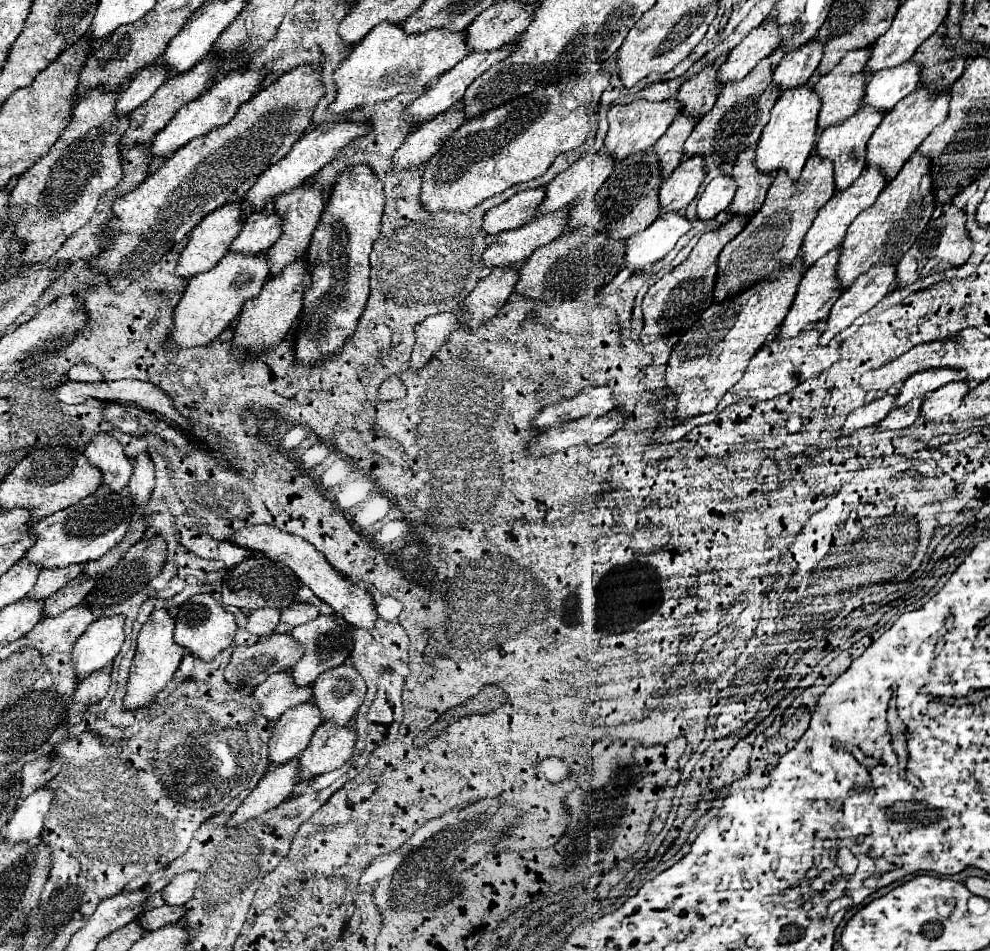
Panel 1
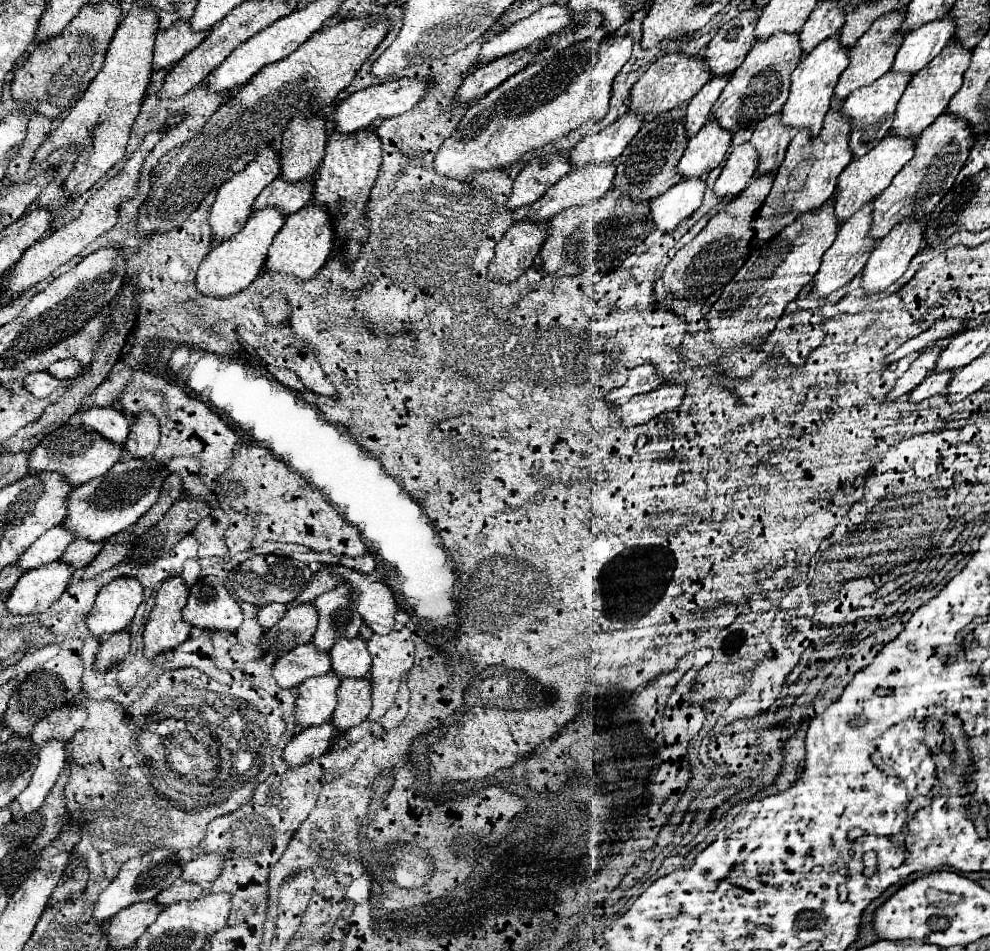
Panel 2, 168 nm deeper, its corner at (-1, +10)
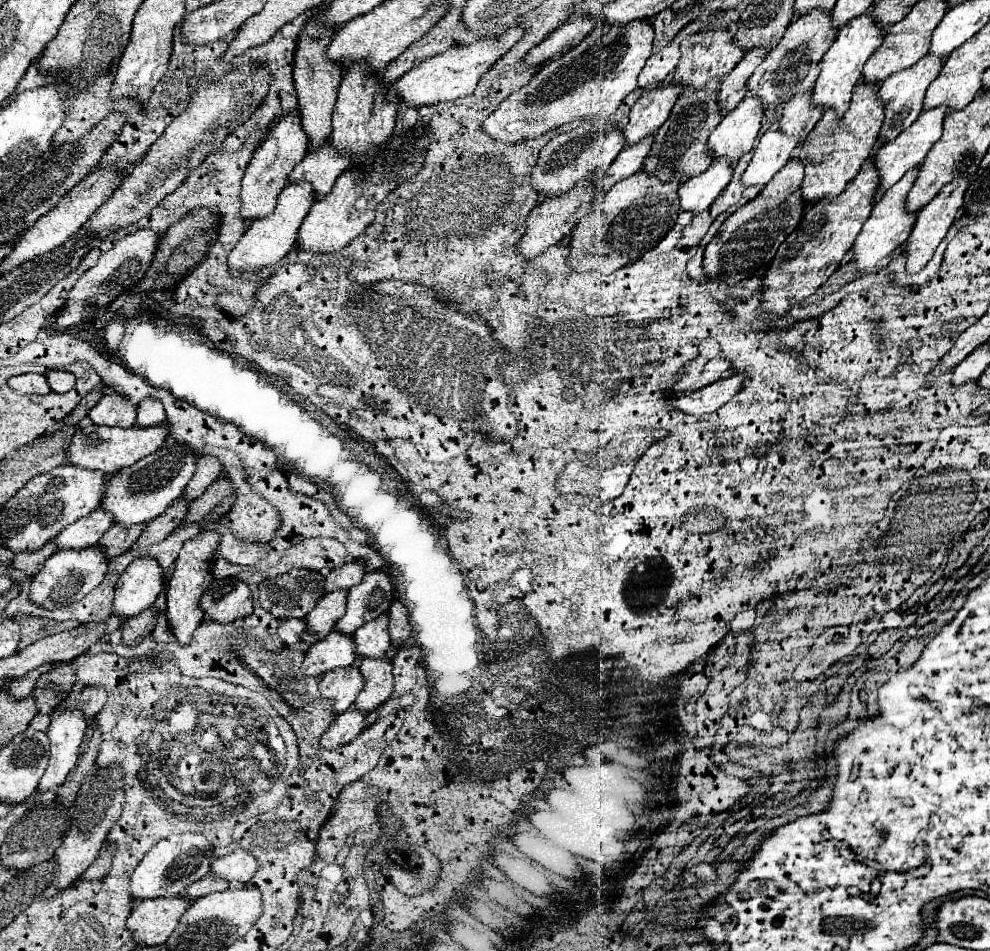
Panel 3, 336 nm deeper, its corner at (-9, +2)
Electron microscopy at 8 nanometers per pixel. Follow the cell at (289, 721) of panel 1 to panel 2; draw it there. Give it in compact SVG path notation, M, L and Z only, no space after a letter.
M333 673L303 681L297 689L297 701L293 711L295 725L305 731L309 727L323 725L323 721L329 721L337 705L339 683L339 677Z

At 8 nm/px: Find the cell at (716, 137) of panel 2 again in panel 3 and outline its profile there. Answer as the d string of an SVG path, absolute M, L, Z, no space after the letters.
M747 95L731 113L727 113L709 137L713 159L727 157L735 163L739 157L749 153L761 129L763 111L759 97Z

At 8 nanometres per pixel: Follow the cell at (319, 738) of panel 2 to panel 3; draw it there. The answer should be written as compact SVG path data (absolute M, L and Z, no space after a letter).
M355 707L343 711L335 719L335 723L327 729L327 733L323 735L323 739L321 739L323 747L335 749L339 745L345 745L345 743L353 741L369 725L367 719L369 719L369 713L363 713L363 711L355 709Z

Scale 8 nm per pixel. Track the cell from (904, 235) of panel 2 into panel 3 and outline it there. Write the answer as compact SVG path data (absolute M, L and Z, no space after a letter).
M973 175L971 177L959 177L959 181L951 181L947 183L939 195L935 195L919 213L917 213L917 223L911 231L911 237L905 245L905 253L907 253L907 273L917 273L925 267L925 263L933 257L937 245L943 241L943 237L947 235L949 227L955 223L957 219L957 213L959 213L959 207L963 205L963 195L965 191L969 189L973 181Z

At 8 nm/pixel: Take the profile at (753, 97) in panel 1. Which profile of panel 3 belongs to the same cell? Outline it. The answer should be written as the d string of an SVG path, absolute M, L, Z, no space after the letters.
M813 11L803 17L797 17L783 39L767 53L763 63L755 69L749 79L749 95L755 95L763 101L765 109L771 109L775 103L785 103L793 97L795 91L803 91L815 85L815 77L819 77L819 61L831 47L837 37L835 25L831 25L831 11Z

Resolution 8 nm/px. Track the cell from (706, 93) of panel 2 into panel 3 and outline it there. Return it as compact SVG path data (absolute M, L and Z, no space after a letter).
M765 47L749 49L745 57L739 61L739 65L725 77L721 85L721 93L719 93L721 113L729 113L731 109L735 109L737 103L747 95L747 81L765 55L767 55Z

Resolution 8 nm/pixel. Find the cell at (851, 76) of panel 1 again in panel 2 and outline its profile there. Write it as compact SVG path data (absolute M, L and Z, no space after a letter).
M893 11L893 13L887 13L887 15L881 15L871 27L869 31L865 31L859 41L849 49L849 65L845 69L845 73L841 73L839 77L839 83L833 91L833 99L837 101L843 101L849 97L849 93L853 93L855 89L859 87L865 87L865 85L871 85L875 83L875 79L883 77L889 69L891 69L891 63L893 63L893 57L903 41L903 33L899 33L899 27L901 27L901 21L903 21L903 11Z

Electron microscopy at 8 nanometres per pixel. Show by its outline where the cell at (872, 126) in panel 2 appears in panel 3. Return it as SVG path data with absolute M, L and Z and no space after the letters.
M925 55L925 57L919 59L915 65L907 67L907 69L901 69L901 73L893 73L891 77L887 77L887 81L881 83L881 87L879 87L879 99L883 101L887 115L885 115L885 121L883 121L883 127L881 127L879 141L883 141L883 143L893 141L903 129L907 129L907 127L921 115L927 87L931 85L931 81L937 79L937 75L941 73L945 61L947 61L947 59L939 61L939 57L929 57L929 55Z

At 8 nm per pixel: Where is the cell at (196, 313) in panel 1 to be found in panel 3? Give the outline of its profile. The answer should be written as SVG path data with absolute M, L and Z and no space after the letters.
M297 181L287 185L277 199L275 211L263 219L255 219L247 229L247 233L237 243L237 247L229 253L229 267L233 275L239 275L247 267L269 267L279 263L293 249L297 241L297 231L313 203L315 203L315 193L311 189L311 183Z

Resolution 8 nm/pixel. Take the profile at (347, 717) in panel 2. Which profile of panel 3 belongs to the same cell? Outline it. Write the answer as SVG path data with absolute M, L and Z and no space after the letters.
M367 657L361 661L361 673L367 679L367 683L363 691L357 695L355 707L369 713L393 695L391 659L389 657L379 657L379 659Z

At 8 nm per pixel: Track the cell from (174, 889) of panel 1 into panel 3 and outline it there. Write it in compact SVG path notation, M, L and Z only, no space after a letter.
M237 849L225 857L217 857L211 865L211 873L221 877L221 879L227 879L231 883L239 881L239 883L247 883L255 871L259 871L261 867L261 861L251 853L251 851L245 851L245 849Z

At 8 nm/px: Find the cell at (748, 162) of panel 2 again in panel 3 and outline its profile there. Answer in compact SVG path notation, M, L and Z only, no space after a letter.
M771 127L759 139L753 159L741 177L743 185L767 185L773 175L789 161L799 137L789 137L777 127Z

